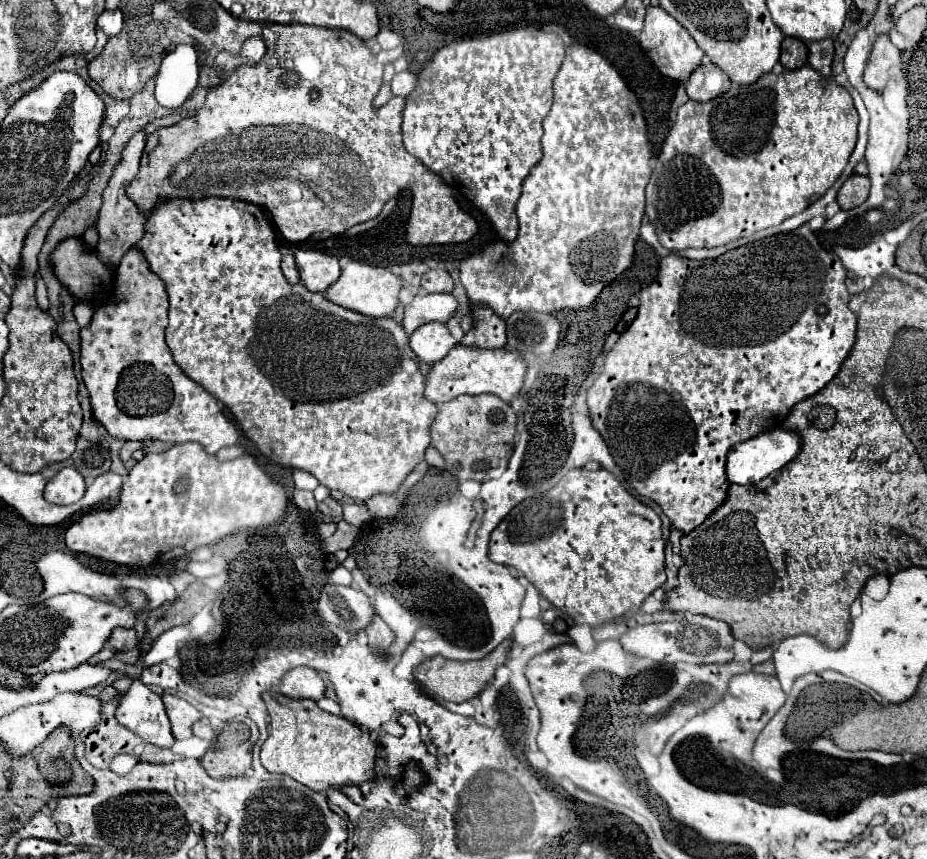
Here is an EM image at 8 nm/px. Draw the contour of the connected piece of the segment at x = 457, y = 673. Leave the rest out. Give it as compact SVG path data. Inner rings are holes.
M506 639L504 643L500 643L496 647L496 651L492 651L490 655L486 655L484 659L476 659L476 661L452 661L446 657L432 657L424 663L420 663L414 669L414 677L416 681L420 681L430 693L442 697L444 701L454 701L454 703L464 703L470 701L472 697L480 695L490 681L494 679L494 673L498 667L502 667L508 661L508 655L512 651L512 639Z

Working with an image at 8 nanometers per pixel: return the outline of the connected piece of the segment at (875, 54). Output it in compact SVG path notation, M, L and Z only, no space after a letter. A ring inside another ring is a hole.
M878 35L872 43L872 53L864 71L864 83L876 91L882 91L888 79L902 77L900 51L892 45L888 35Z

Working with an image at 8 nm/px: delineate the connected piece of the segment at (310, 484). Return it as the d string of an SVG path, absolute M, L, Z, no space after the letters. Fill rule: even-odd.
M294 471L294 483L296 489L304 489L304 491L314 491L318 487L318 479L306 471Z

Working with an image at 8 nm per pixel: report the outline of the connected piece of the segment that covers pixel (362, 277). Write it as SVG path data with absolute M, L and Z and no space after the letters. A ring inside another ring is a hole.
M348 261L342 269L340 279L330 285L326 297L342 307L360 311L370 317L388 317L398 307L398 293L402 289L402 279L386 267L372 267L362 261Z

